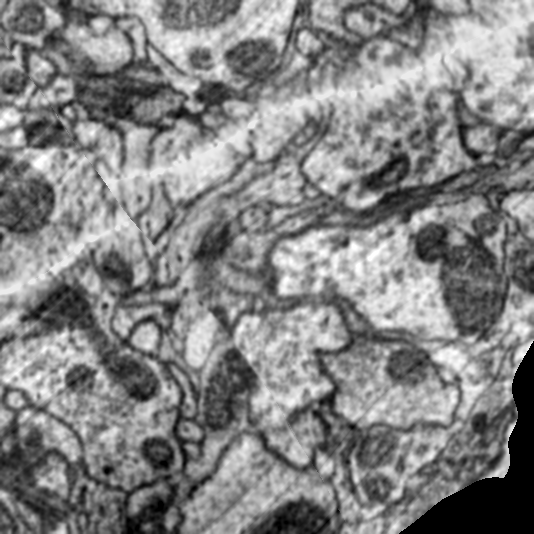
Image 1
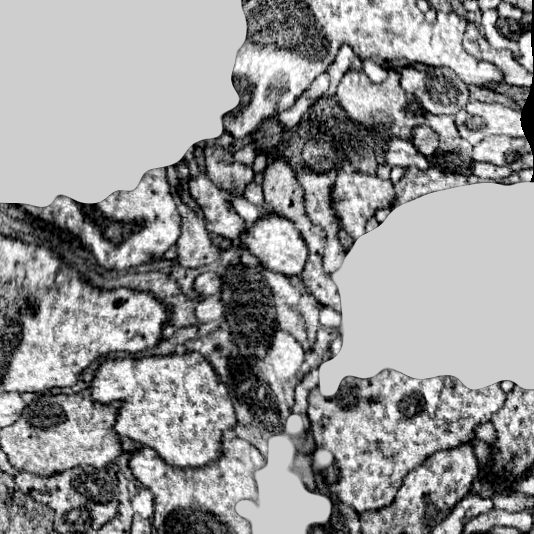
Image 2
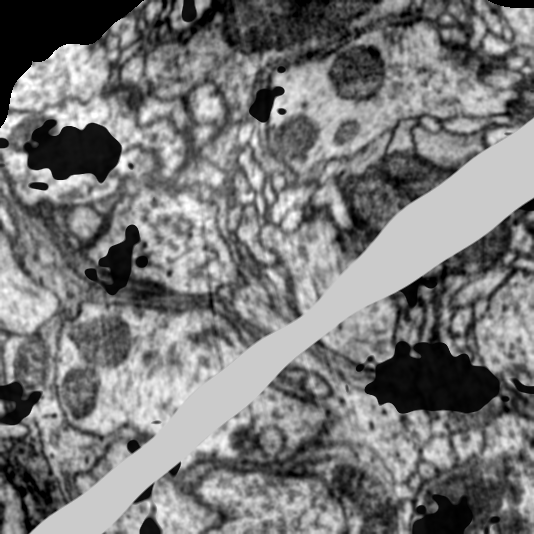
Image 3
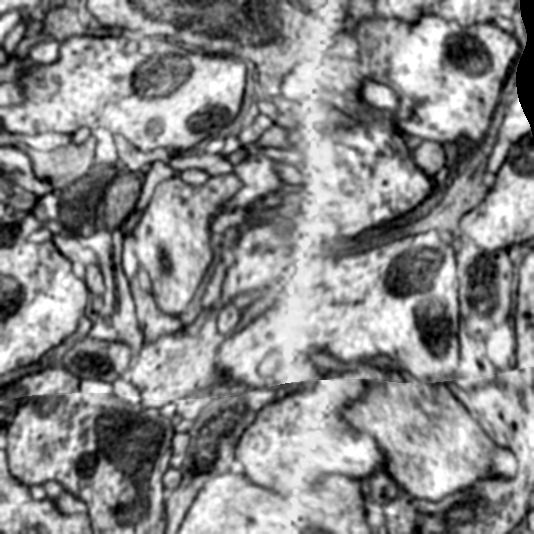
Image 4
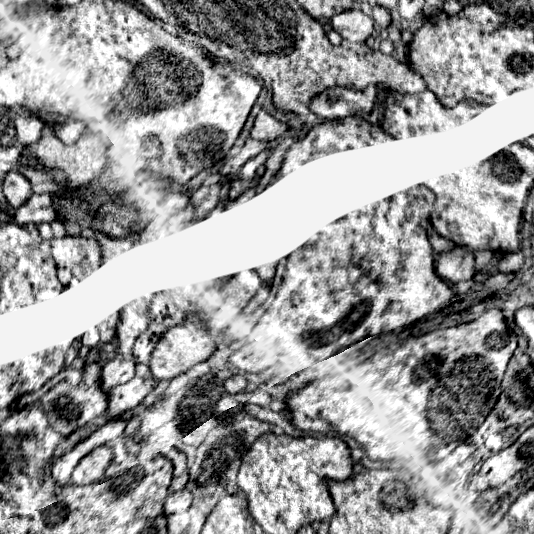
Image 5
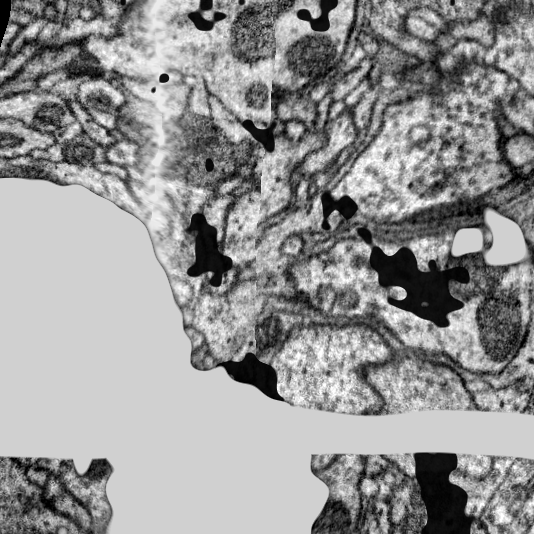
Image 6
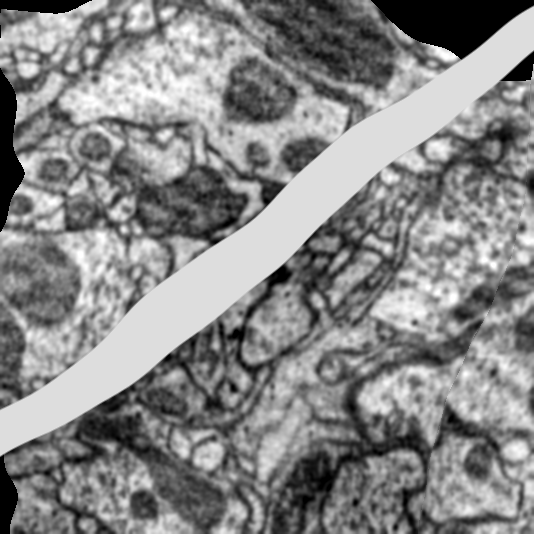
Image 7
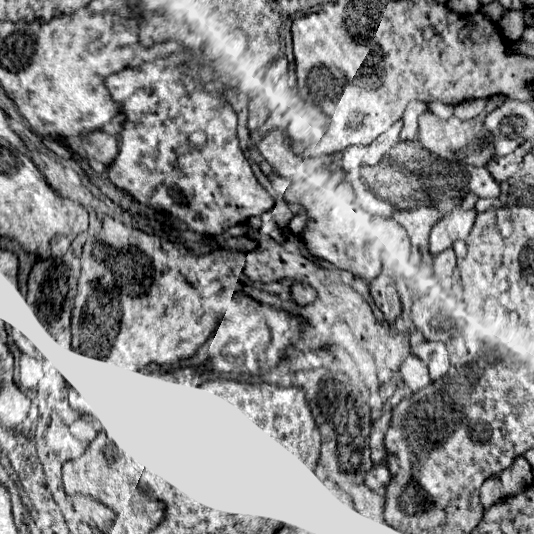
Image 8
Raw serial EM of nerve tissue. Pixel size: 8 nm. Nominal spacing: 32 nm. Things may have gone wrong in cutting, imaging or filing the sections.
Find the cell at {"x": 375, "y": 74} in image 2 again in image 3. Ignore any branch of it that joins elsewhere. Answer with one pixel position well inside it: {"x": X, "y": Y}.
{"x": 430, "y": 124}

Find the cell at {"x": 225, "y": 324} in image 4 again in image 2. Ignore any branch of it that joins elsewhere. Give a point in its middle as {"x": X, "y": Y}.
{"x": 207, "y": 285}

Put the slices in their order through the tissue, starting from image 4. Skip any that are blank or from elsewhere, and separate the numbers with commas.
4, 3, 6, 8, 7, 1, 5, 2

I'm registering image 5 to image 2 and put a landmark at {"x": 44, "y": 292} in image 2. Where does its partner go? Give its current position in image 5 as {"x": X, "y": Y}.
{"x": 413, "y": 363}

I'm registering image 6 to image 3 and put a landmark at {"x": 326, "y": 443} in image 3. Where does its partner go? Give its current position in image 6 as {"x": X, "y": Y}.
{"x": 285, "y": 298}

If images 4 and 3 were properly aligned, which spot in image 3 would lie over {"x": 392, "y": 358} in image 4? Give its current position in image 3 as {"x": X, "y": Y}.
{"x": 119, "y": 424}

